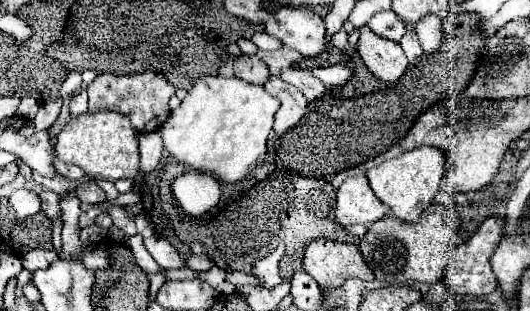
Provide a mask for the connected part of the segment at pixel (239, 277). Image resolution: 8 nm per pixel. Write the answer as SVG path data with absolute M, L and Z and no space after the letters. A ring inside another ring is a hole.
M228 272L228 280L230 280L234 286L242 286L242 284L258 286L258 280L256 280L252 274L244 274L244 272Z

